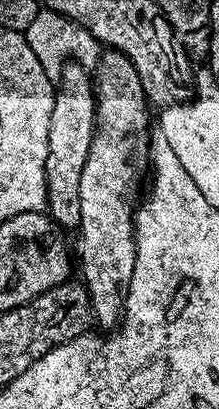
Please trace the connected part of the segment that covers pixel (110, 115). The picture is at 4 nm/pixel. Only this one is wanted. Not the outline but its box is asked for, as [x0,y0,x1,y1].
[76,49,150,328]

